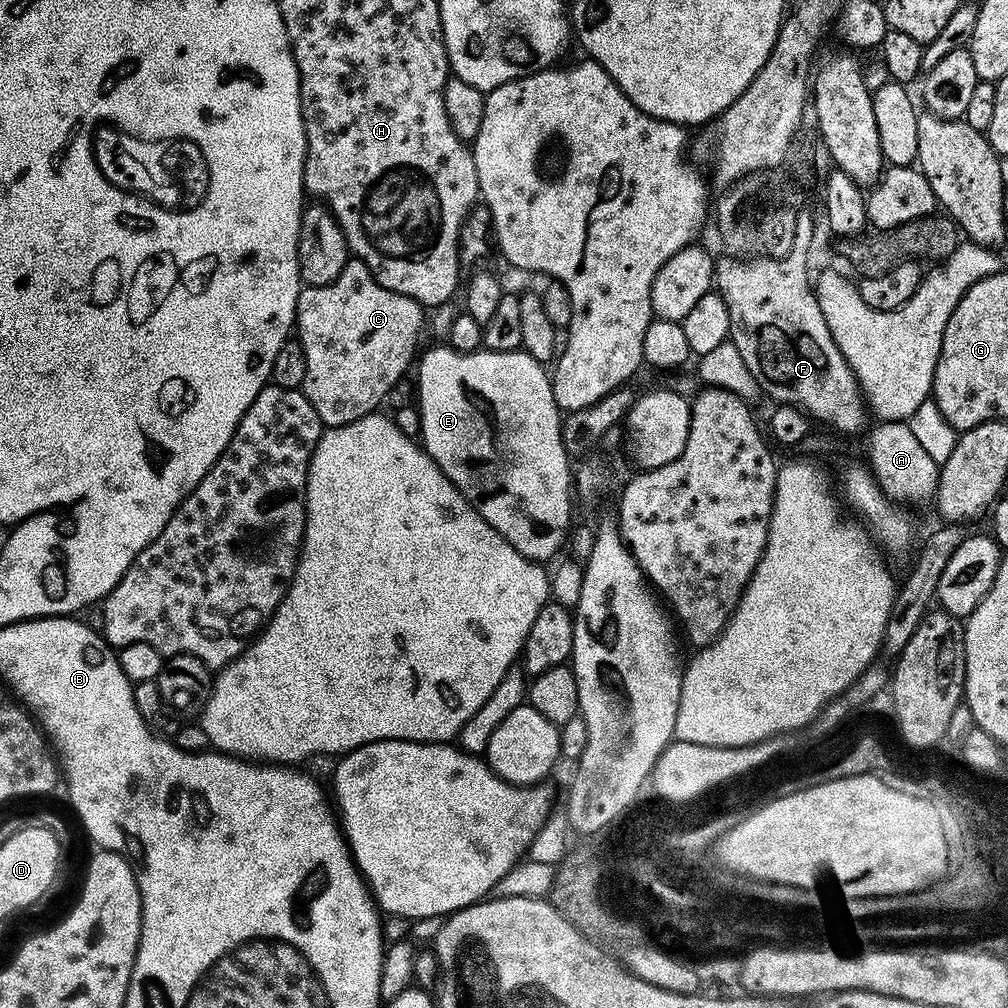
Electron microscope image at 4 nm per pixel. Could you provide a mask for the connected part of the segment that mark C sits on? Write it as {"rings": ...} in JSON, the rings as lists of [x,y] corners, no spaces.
{"rings":[[[355,258],[349,259],[349,264],[344,269],[335,273],[334,279],[328,284],[317,284],[315,286],[304,286],[300,289],[300,297],[296,303],[297,311],[296,322],[294,325],[298,335],[299,344],[304,351],[305,358],[305,380],[302,385],[304,397],[310,402],[310,406],[314,406],[314,410],[318,414],[321,425],[328,428],[340,428],[343,424],[354,422],[363,416],[371,416],[377,411],[376,408],[388,396],[388,391],[399,382],[404,376],[404,371],[408,368],[408,363],[417,355],[416,343],[420,340],[420,327],[424,324],[425,309],[416,300],[412,300],[409,296],[398,294],[394,290],[386,290],[372,276],[372,272],[368,267]]]}

